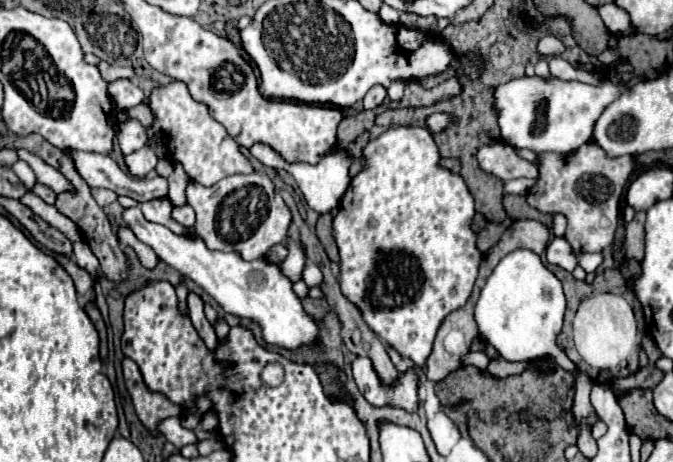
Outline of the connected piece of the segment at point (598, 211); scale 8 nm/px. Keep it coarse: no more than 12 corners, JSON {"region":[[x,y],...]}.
{"region":[[542,153],[526,195],[574,251],[612,245],[634,157]]}

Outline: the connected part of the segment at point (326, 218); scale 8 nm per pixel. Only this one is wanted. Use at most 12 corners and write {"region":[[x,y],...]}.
{"region":[[320,215],[316,233],[330,261],[338,265],[332,215]]}

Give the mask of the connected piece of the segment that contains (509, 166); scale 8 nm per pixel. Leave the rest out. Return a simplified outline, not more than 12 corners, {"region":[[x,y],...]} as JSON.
{"region":[[508,143],[484,145],[478,163],[502,181],[536,177]]}

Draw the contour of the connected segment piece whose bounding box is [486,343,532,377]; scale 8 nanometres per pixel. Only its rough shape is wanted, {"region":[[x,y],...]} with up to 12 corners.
{"region":[[486,343],[490,357],[488,373],[494,377],[520,375],[532,361],[504,361],[492,345]]}

